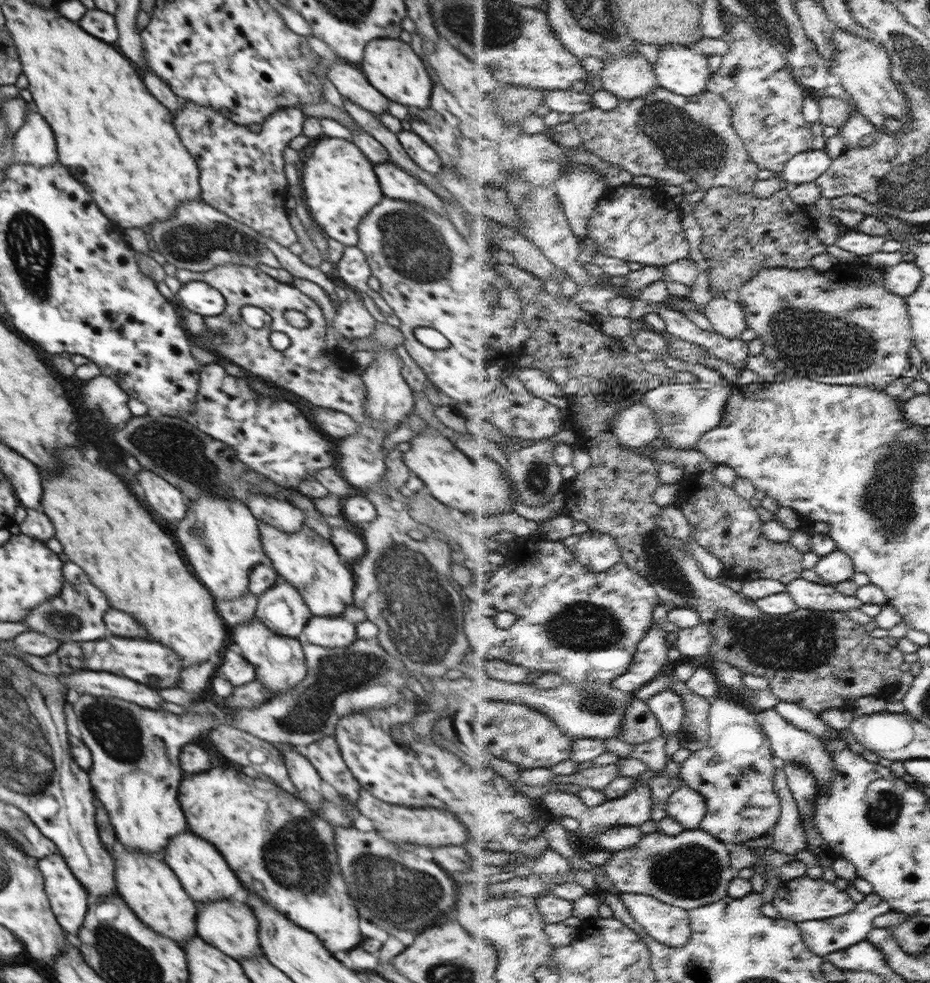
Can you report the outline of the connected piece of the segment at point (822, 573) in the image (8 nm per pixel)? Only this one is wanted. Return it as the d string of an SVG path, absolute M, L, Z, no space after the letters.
M838 549L837 552L822 558L815 572L829 584L838 586L840 583L853 580L857 568L853 558L850 558L843 550Z

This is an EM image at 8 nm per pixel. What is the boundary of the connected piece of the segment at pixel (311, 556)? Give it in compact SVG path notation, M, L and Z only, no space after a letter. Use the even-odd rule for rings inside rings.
M258 521L258 530L271 567L302 595L313 616L342 616L344 608L353 604L355 578L330 540L305 525L302 531L288 534Z

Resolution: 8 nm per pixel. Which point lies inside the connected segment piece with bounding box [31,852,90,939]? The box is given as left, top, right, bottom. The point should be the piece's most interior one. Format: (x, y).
(69, 899)

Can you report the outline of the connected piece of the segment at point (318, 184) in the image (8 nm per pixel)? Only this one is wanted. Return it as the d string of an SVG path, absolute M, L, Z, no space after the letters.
M322 136L316 140L312 156L299 164L303 198L311 218L327 237L345 246L357 246L357 226L384 196L370 160L358 150L350 140Z

